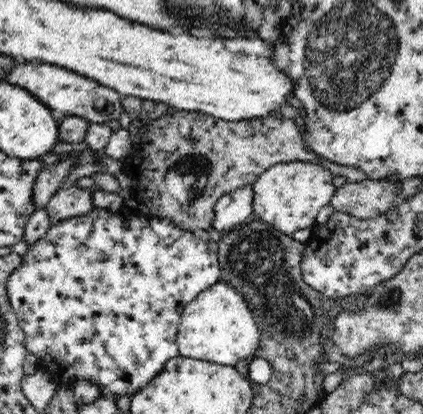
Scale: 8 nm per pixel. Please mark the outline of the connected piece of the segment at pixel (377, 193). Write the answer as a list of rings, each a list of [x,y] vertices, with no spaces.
[[[385,180],[347,182],[330,200],[335,210],[358,219],[374,219],[396,207],[400,197],[400,183]]]

